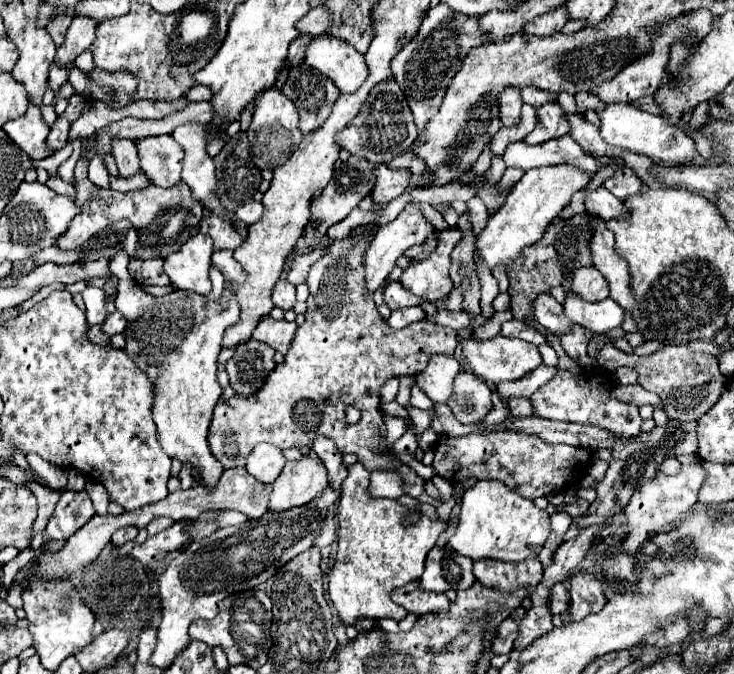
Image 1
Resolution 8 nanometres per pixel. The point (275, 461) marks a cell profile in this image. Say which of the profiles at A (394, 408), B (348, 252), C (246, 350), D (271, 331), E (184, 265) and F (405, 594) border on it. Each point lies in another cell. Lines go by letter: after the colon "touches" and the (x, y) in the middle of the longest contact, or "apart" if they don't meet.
A: apart
B: touches (257, 444)
C: apart
D: apart
E: apart
F: apart

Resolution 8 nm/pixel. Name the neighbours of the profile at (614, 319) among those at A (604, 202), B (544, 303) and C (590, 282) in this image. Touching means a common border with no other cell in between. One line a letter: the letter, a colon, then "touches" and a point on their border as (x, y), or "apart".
A: apart
B: touches (566, 315)
C: touches (581, 296)

